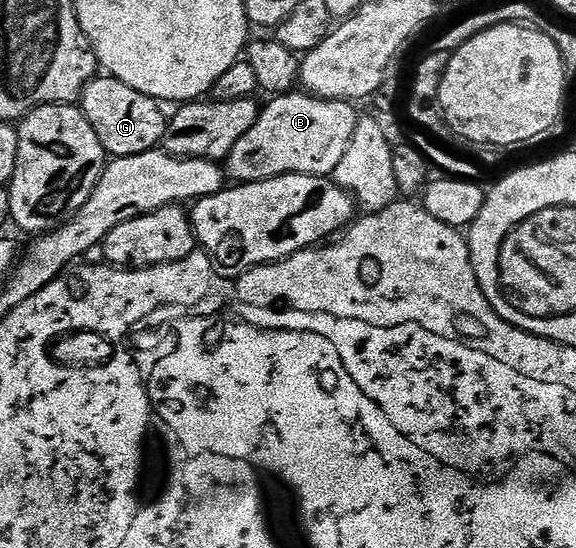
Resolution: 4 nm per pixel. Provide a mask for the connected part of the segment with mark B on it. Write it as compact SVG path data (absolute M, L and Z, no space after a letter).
M300 89L269 98L267 102L263 104L258 121L254 121L254 126L239 139L238 145L230 149L226 160L227 178L243 184L266 181L284 174L331 176L350 146L350 137L354 137L358 118L358 112L352 108L355 106L347 99L320 99Z

